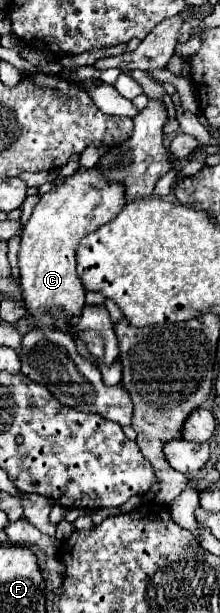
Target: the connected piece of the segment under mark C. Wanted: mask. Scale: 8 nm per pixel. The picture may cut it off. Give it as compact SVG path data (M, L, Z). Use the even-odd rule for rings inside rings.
M80 168L68 176L60 186L42 194L36 204L28 224L22 232L22 248L18 254L22 298L28 316L38 328L54 328L52 312L62 306L66 316L72 318L84 308L84 286L76 272L76 248L80 240L98 230L98 226L108 224L124 208L124 190L116 182L104 182L94 168Z

